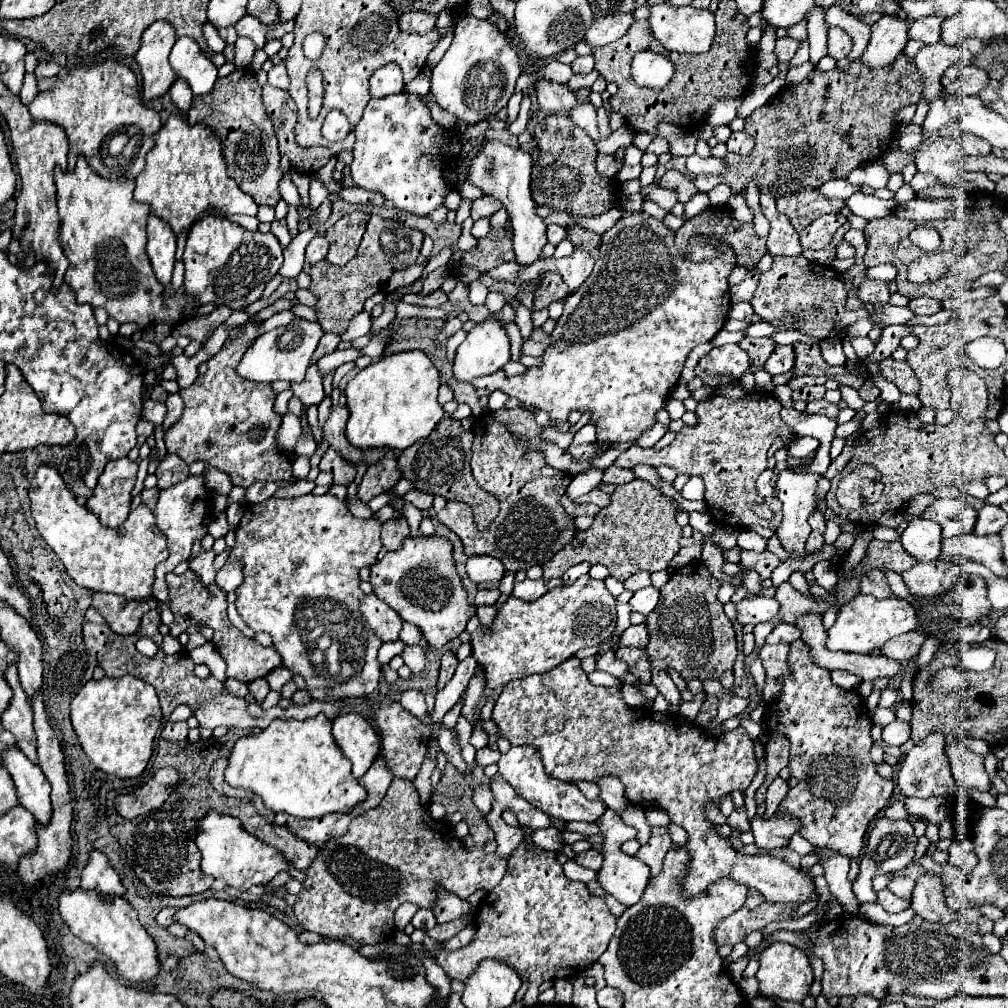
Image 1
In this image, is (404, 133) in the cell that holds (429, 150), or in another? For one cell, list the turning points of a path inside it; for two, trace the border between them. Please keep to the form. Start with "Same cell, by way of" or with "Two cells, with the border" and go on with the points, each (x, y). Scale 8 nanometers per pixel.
Same cell, by way of (411, 150)

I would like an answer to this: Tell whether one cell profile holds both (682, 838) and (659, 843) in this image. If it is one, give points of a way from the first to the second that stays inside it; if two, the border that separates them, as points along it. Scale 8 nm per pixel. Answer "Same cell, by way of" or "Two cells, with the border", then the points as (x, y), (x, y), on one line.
Two cells, with the border (667, 827), (667, 829), (670, 829), (670, 836), (674, 846)

